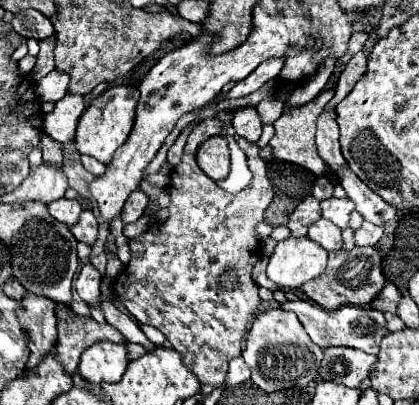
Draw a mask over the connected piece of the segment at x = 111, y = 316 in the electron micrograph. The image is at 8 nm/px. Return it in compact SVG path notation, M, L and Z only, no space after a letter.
M103 276L103 282L101 282L101 302L103 302L103 310L105 310L105 320L107 320L111 326L115 326L115 328L127 338L127 342L141 344L147 352L155 352L157 346L155 346L153 342L149 342L149 338L141 332L139 324L137 324L131 316L119 312L119 310L109 302L109 278L107 278L107 276Z

